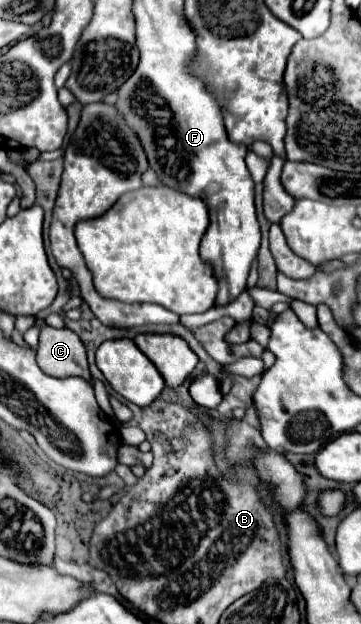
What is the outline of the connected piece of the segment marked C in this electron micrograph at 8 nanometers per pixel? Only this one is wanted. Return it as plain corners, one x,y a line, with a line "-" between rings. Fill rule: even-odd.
45,326
41,330
37,346
37,364
43,372
57,378
81,376
91,380
85,346
69,328
57,330

